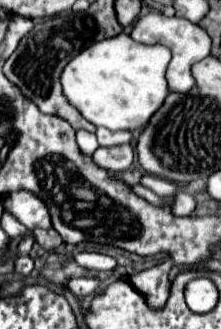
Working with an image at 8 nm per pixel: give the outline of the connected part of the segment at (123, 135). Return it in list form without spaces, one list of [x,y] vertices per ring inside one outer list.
[[[98,127],[98,131],[96,131],[96,137],[98,137],[98,143],[100,143],[102,147],[112,147],[112,145],[130,143],[130,139],[132,139],[132,133],[130,133],[130,131],[110,131],[110,129]]]

